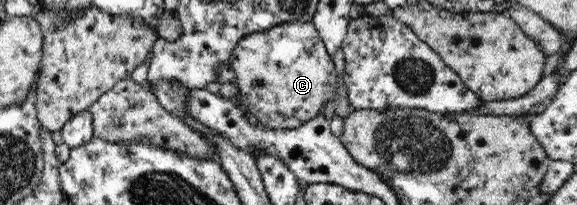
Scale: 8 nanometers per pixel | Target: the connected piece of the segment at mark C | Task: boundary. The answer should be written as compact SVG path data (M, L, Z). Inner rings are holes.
M283 22L265 32L245 34L232 50L228 61L238 77L238 94L249 107L253 121L269 129L297 129L311 120L321 107L335 103L335 80L331 56L312 22Z

